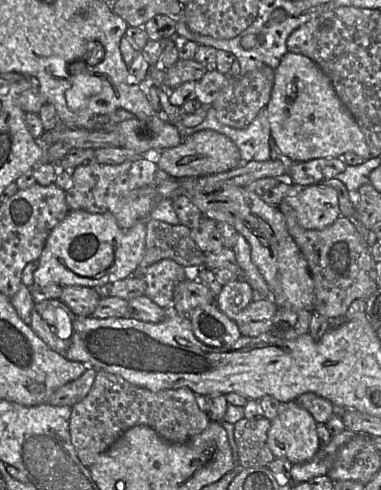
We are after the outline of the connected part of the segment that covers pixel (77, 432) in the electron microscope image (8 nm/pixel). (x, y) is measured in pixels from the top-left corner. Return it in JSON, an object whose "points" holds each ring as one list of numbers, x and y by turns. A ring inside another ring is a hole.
{"points":[[97,369,88,394,72,406,71,442,80,462,87,468,127,429,136,425,153,428,163,439,184,443,210,423,208,413,199,409,196,394,188,387,151,391,131,384,122,377]]}

